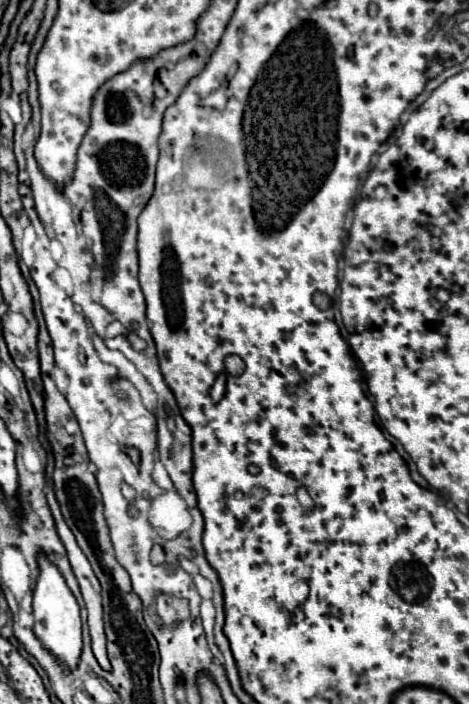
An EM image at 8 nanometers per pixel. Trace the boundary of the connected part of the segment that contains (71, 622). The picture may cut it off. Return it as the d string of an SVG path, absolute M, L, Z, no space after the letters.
M38 553L38 567L40 575L34 587L34 633L44 643L44 647L64 663L66 669L74 669L80 659L82 651L82 623L80 623L80 609L78 603L66 585L58 567L46 557L46 553Z

